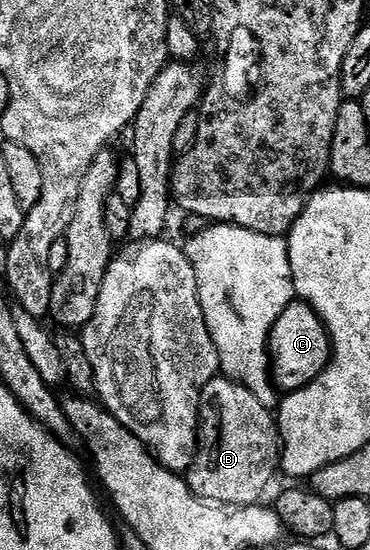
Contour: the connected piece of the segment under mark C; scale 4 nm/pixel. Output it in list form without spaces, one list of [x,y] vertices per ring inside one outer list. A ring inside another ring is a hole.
[[[293,302],[282,310],[268,335],[268,359],[272,382],[284,394],[297,392],[322,374],[332,359],[332,341],[328,339],[328,332],[312,307],[303,302]]]

